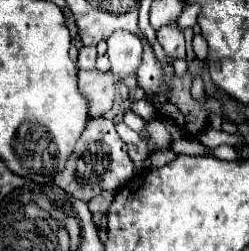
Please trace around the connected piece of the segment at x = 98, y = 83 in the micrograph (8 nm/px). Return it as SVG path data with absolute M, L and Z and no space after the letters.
M78 72L78 88L80 94L88 100L88 114L90 116L102 116L106 110L114 104L114 86L116 80L112 80L110 72Z

